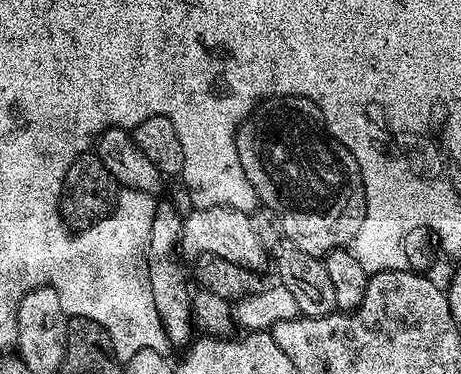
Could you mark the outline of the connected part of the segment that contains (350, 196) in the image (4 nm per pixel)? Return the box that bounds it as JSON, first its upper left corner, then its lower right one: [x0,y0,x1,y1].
[234,96,364,258]

